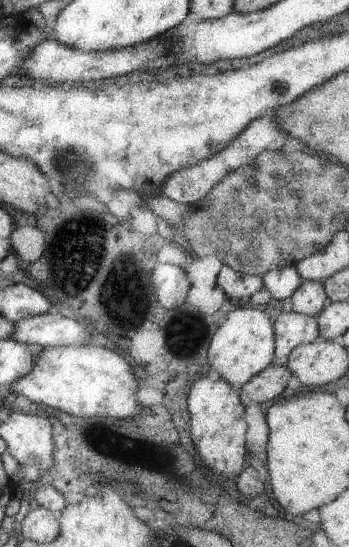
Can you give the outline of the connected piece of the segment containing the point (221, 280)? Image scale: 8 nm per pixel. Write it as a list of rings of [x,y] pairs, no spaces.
[[[224,264],[218,272],[216,284],[222,288],[229,300],[236,300],[236,302],[241,298],[250,298],[263,287],[261,277],[236,272]]]

